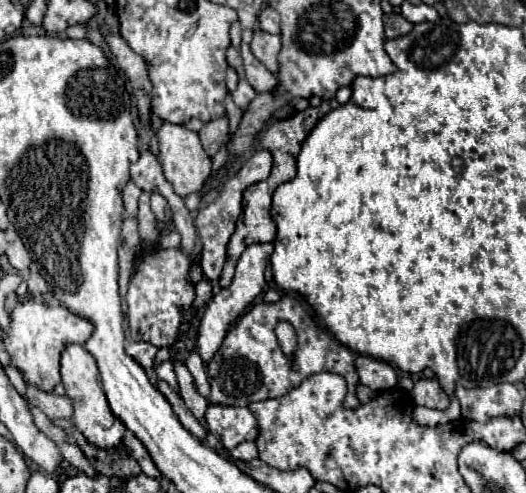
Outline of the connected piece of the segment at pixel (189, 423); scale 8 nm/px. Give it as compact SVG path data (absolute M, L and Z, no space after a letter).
M157 381L157 387L159 387L159 391L167 397L167 401L171 403L171 407L173 407L173 411L175 411L175 415L179 417L179 421L183 423L183 427L187 429L187 431L191 431L197 439L201 439L201 441L205 441L205 437L207 437L207 431L205 431L205 427L195 419L195 415L185 407L185 403L183 403L183 399L165 383L165 381Z

